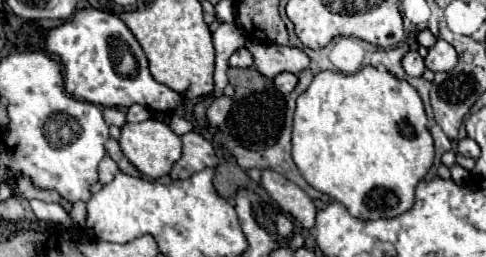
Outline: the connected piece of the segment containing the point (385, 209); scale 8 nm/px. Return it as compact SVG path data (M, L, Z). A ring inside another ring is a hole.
M364 66L356 74L320 70L296 100L292 158L312 188L344 204L352 216L378 220L404 214L414 204L416 184L426 176L434 160L434 142L426 126L422 98L406 80L382 68Z

